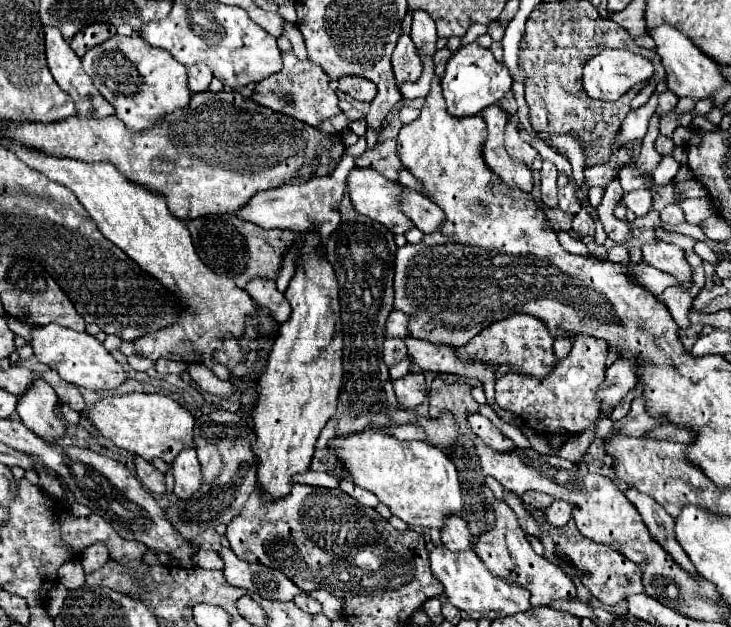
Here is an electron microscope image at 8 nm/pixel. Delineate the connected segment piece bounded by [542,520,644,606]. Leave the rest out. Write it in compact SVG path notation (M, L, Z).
M542 520L542 546L544 546L544 558L548 562L560 566L568 576L580 578L580 582L590 590L590 594L598 598L602 604L616 606L624 602L628 596L644 592L642 570L638 568L638 564L624 558L610 546L594 544L592 540L588 540L578 532L572 520L570 524L566 524L566 528L550 528L546 520Z

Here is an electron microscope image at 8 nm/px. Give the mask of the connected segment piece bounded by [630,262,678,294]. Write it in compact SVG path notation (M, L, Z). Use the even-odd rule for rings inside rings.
M646 262L630 264L630 276L632 276L634 280L638 280L644 288L648 288L648 290L654 292L654 294L662 294L668 286L678 284L678 280L674 280L670 274L660 272L660 270L654 270L654 267Z

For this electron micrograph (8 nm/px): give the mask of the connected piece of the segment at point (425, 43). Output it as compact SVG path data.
M410 8L408 12L412 14L412 32L410 32L412 42L416 44L416 48L420 48L426 54L434 56L436 42L438 42L434 20L424 10L414 10L412 12L412 8Z

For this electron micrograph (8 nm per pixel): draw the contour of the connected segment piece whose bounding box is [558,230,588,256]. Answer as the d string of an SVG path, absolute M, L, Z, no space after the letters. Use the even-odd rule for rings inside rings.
M560 230L560 232L558 232L558 240L560 240L560 244L562 244L568 252L572 252L572 254L580 254L580 256L586 256L586 254L588 254L586 246L584 246L580 240L572 238L566 230Z

